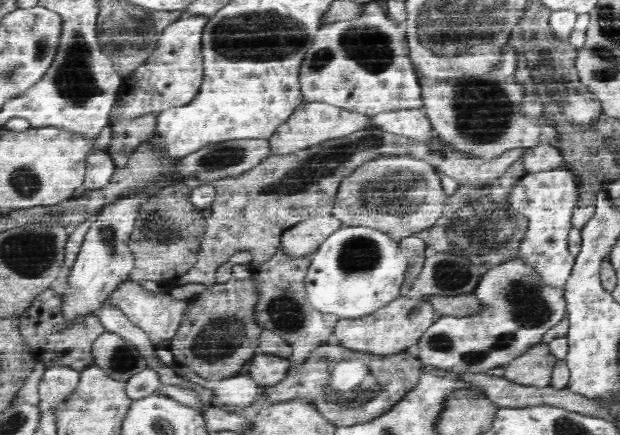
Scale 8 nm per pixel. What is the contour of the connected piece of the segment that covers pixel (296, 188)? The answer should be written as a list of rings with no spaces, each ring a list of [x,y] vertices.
[[[370,127],[347,137],[319,142],[309,148],[272,154],[260,166],[237,177],[209,181],[187,176],[182,180],[185,186],[193,190],[210,186],[214,190],[214,199],[210,206],[212,216],[205,221],[207,228],[199,259],[185,274],[173,279],[174,286],[185,286],[190,282],[212,285],[216,282],[214,270],[237,251],[252,254],[252,267],[259,268],[265,262],[271,261],[280,250],[280,239],[284,230],[308,216],[331,215],[341,183],[361,166],[381,156],[415,156],[433,166],[442,176],[455,176],[458,183],[485,183],[505,174],[509,166],[524,158],[527,152],[529,148],[521,146],[491,158],[483,158],[469,151],[463,152],[463,149],[456,148],[452,142],[435,133],[425,140],[418,140]]]

